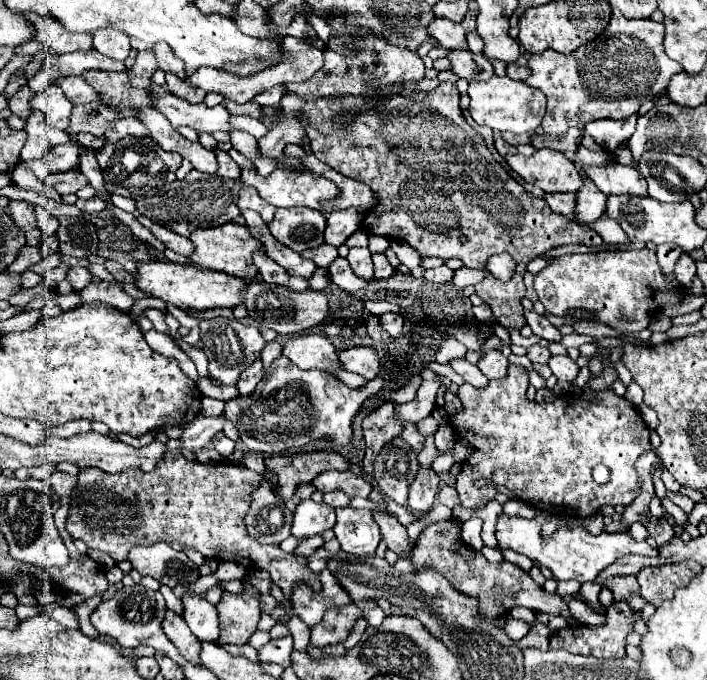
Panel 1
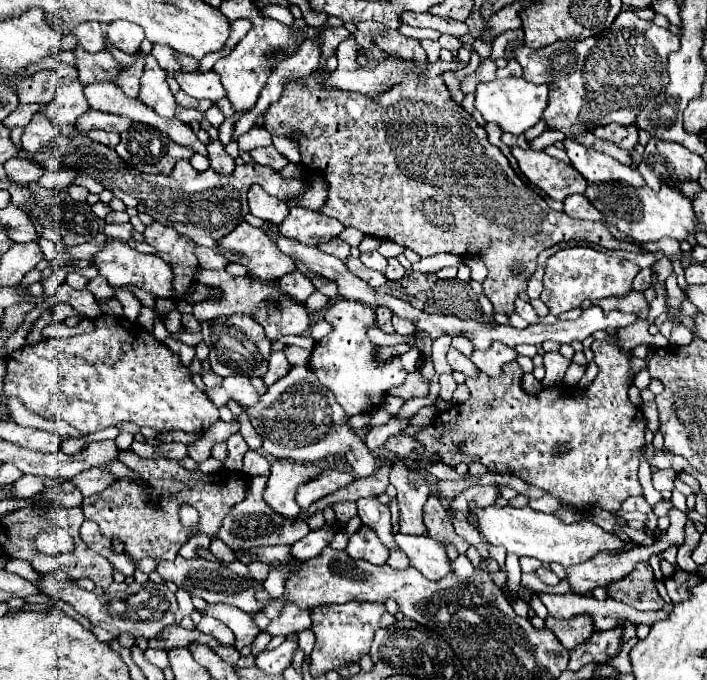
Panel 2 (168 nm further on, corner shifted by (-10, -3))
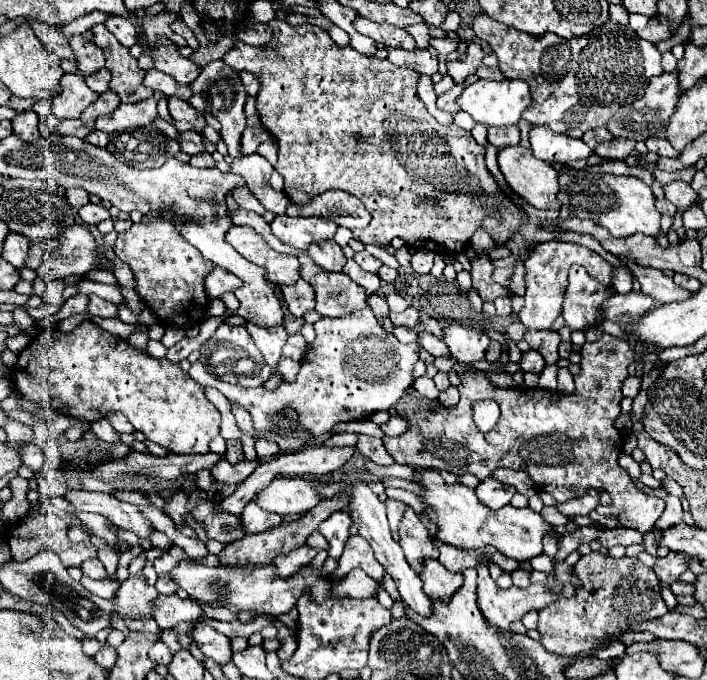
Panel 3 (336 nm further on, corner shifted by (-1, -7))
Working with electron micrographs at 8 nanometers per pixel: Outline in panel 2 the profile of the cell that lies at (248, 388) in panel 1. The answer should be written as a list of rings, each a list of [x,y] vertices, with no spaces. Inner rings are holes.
[[[272,350],[270,358],[268,358],[268,372],[262,376],[264,384],[266,384],[266,386],[274,384],[276,380],[280,380],[280,378],[288,372],[288,368],[290,368],[290,364],[288,364],[288,360],[284,358],[284,352]]]

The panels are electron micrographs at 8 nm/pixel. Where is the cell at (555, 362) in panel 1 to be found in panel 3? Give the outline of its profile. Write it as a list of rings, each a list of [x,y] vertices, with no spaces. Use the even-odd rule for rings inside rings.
[[[527,350],[527,352],[521,354],[521,362],[519,362],[519,366],[521,366],[523,372],[537,372],[537,374],[539,374],[539,372],[543,370],[545,362],[543,362],[543,358],[541,358],[539,352],[535,352],[535,350]]]

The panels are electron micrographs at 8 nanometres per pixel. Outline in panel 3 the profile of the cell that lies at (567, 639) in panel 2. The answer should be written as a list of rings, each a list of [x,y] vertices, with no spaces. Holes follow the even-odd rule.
[[[591,552],[581,556],[573,570],[581,582],[575,588],[575,596],[553,602],[539,612],[537,630],[541,632],[541,644],[553,654],[575,656],[599,644],[609,644],[631,626],[661,618],[669,612],[661,598],[659,578],[639,560],[629,564],[629,556],[611,558],[601,552]]]

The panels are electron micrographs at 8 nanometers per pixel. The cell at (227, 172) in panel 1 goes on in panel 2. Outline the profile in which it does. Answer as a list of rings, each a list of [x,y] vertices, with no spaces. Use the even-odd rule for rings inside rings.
[[[212,140],[208,144],[208,154],[210,154],[210,166],[218,172],[218,174],[230,174],[236,168],[234,158],[230,158],[224,150],[224,144],[218,140]]]

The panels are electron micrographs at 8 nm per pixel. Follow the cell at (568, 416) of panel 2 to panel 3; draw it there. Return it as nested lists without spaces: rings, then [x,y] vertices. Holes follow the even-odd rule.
[[[603,334],[593,344],[583,344],[581,348],[581,372],[573,378],[575,380],[575,392],[573,394],[557,394],[541,388],[497,388],[493,386],[481,372],[475,374],[463,374],[461,376],[461,400],[453,408],[445,408],[437,404],[437,410],[427,410],[427,404],[423,404],[423,422],[415,420],[411,414],[409,428],[405,434],[397,438],[383,438],[385,450],[393,456],[397,464],[407,464],[413,468],[437,468],[447,470],[453,474],[473,474],[479,480],[485,480],[493,474],[495,468],[513,468],[513,470],[525,470],[531,480],[542,491],[549,492],[559,502],[567,502],[569,498],[583,496],[590,488],[607,490],[611,498],[611,512],[615,508],[615,514],[619,518],[619,526],[635,528],[639,532],[649,532],[661,512],[665,510],[665,502],[661,498],[649,498],[643,492],[639,492],[629,474],[617,464],[617,456],[623,446],[623,436],[613,428],[613,422],[621,414],[621,386],[625,378],[629,376],[627,368],[635,360],[635,352],[629,348],[627,342],[621,342],[619,338],[613,338],[609,334]],[[481,400],[495,400],[501,408],[501,418],[497,426],[483,434],[473,422],[471,408],[475,402]]]

